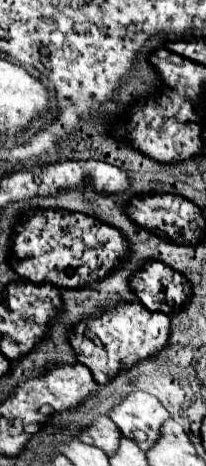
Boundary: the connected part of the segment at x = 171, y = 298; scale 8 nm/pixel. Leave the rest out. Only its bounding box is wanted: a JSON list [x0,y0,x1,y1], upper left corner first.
[128,260,190,314]

